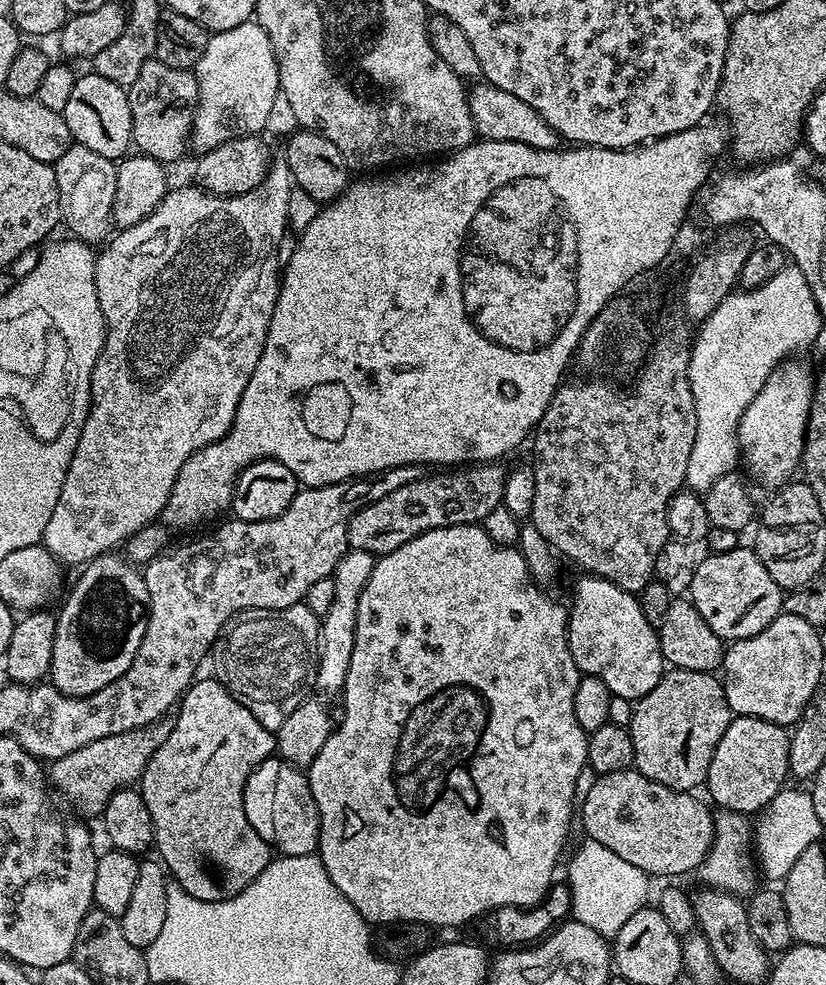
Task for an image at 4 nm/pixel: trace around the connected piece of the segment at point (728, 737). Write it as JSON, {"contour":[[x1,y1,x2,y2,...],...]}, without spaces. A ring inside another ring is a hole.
{"contour":[[749,716,733,718,730,726,726,726,726,734,722,734,722,742,718,742,714,750,714,758,710,758,706,789,712,795,711,803,725,812,741,814,756,814,767,807,785,787,784,779,790,776,789,739,787,727]]}

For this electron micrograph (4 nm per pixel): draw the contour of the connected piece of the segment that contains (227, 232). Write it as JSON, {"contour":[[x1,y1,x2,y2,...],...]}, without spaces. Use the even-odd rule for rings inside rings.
{"contour":[[283,158,273,159,264,181,254,190,241,196,209,196,203,188,191,187,173,187,150,215,142,218,142,222,134,226,119,229,115,233,117,236,113,235,107,241,108,246,101,247,96,257,94,286,98,286,98,302,102,306,104,315,106,329,104,345,92,371,90,386,92,398,88,405,88,416,80,431,78,446,74,450,70,466,66,470,66,478,62,482,62,494,58,494,58,506,54,506,54,514,50,514,50,522,46,522,42,541,43,547,47,548,49,554,56,557,61,565,80,563,83,565,98,556,111,553,115,549,112,548,115,544,123,545,135,532,142,530,159,517,170,498,172,487,184,463,207,444,227,436,234,422,234,414,238,410,238,402,242,398,242,390,246,390,246,382,250,382,250,374,254,374,254,366,258,366,258,358,262,358,270,318,274,314,274,306,280,293,282,279,280,243,284,240,284,231,289,231,290,228,288,203,294,185,288,169,288,161]]}

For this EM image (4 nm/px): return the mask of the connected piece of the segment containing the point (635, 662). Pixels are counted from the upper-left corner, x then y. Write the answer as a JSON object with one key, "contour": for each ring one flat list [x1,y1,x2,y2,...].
{"contour":[[584,574,581,577,572,592,568,614,570,654,583,675,602,678,613,696,621,696,633,702,641,700,646,694,650,694,650,690,654,690,654,686,658,686,666,671,657,629,646,622,646,614,642,614,642,606,633,593,614,586,614,582,603,580,600,576]]}

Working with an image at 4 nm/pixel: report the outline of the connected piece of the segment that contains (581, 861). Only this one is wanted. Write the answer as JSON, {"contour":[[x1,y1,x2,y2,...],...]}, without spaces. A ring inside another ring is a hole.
{"contour":[[581,839,580,849,572,856,568,864,566,884,571,889,571,919,582,922,582,926,590,926,590,930,598,930,606,938,615,938,618,930,626,926,633,914,638,914,649,903,648,884,650,878,638,866,630,866,614,854,602,842]]}

